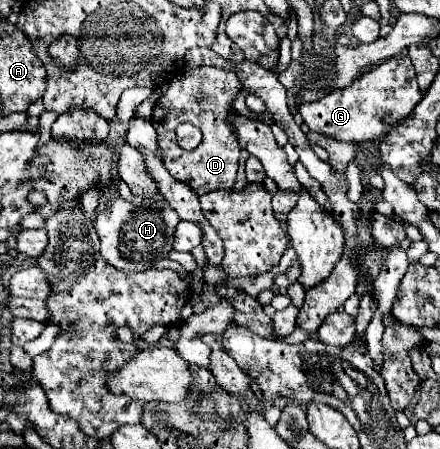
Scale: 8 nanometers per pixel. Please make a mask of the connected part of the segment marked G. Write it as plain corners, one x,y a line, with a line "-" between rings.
402,53
400,57
382,61
382,65
370,69
358,81
354,81
354,85
338,93
330,93
330,97
324,97
322,101
300,105
299,113
304,124
314,133
346,143
378,143
390,127
398,125
412,113
420,99
422,93
416,83
414,65
410,57

